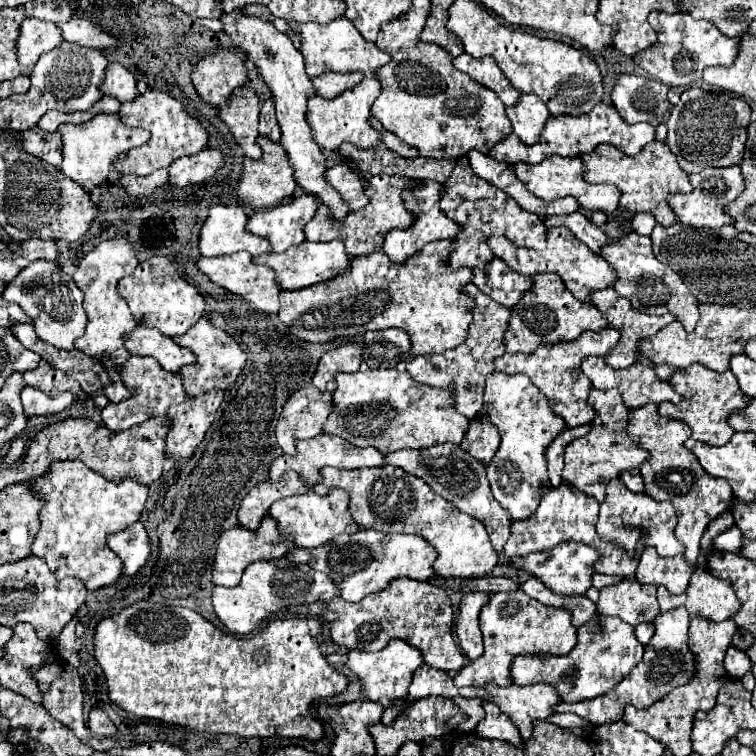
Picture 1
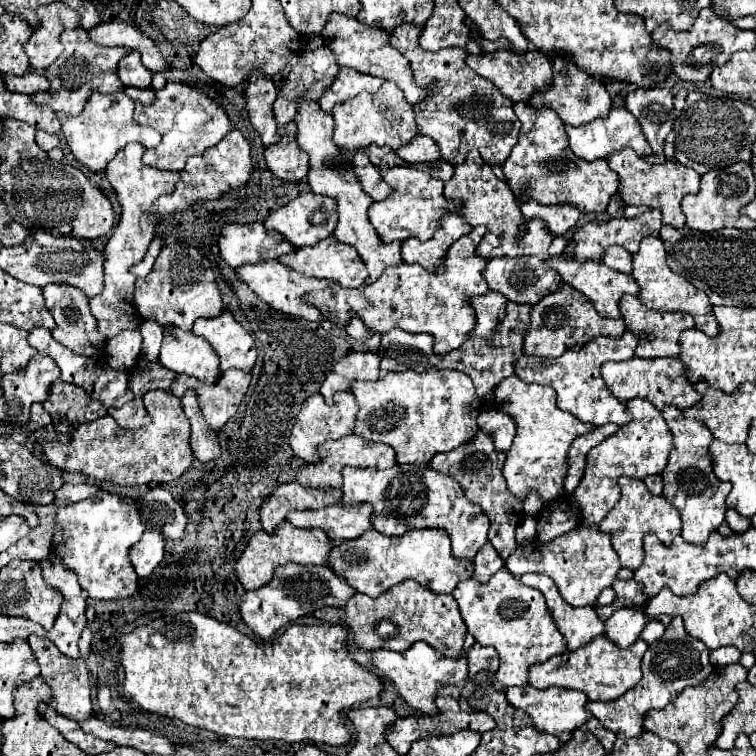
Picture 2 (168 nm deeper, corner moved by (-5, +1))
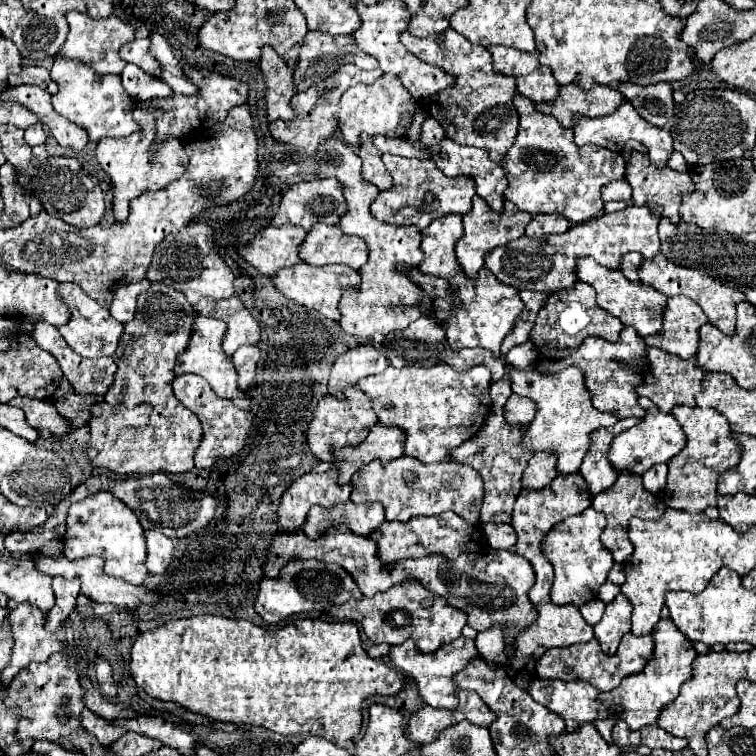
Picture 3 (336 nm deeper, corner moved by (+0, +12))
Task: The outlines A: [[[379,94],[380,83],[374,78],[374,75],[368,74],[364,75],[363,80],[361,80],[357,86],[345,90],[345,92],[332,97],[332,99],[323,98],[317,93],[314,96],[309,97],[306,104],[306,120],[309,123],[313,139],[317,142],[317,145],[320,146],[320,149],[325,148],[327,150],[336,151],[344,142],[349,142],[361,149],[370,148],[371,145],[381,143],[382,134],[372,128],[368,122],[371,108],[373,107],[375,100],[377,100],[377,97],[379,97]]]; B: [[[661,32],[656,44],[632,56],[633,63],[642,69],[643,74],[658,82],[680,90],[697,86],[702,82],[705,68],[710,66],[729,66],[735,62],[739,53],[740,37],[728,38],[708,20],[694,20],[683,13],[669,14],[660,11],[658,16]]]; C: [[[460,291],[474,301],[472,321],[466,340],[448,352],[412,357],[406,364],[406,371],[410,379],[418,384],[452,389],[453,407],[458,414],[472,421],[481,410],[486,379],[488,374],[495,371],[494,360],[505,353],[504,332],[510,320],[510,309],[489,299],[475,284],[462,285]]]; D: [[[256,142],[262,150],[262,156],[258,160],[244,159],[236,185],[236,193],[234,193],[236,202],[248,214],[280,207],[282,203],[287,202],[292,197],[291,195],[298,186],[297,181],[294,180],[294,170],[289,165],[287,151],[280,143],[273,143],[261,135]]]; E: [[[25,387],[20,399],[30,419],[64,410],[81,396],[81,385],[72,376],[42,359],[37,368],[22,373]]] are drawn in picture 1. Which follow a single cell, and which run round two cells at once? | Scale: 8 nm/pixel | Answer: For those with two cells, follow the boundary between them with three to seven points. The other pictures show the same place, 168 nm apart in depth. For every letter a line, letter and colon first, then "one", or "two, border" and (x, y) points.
A: one
B: one
C: one
D: one
E: two, border (25, 385), (30, 385), (53, 396), (66, 391), (71, 391), (76, 396)

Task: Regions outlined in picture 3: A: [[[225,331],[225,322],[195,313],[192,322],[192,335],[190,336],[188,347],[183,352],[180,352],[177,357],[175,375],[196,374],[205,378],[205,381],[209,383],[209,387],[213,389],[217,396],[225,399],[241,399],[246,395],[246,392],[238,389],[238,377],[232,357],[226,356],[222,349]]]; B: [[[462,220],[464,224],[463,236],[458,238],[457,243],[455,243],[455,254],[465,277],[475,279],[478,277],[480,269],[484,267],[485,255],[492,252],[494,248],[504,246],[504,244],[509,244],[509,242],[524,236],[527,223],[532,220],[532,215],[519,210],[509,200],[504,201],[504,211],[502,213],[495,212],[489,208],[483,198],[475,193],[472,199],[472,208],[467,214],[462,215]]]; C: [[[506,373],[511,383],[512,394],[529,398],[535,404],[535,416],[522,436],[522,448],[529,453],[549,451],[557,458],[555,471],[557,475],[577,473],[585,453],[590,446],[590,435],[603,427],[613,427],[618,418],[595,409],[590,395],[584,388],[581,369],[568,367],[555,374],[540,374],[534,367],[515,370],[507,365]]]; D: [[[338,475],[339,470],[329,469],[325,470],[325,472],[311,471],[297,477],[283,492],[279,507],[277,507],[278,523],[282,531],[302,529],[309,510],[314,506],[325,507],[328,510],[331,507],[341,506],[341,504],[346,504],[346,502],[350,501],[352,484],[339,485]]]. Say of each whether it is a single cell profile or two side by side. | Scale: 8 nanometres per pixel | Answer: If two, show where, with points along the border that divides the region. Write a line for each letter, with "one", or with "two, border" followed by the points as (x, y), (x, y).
A: one
B: one
C: one
D: one

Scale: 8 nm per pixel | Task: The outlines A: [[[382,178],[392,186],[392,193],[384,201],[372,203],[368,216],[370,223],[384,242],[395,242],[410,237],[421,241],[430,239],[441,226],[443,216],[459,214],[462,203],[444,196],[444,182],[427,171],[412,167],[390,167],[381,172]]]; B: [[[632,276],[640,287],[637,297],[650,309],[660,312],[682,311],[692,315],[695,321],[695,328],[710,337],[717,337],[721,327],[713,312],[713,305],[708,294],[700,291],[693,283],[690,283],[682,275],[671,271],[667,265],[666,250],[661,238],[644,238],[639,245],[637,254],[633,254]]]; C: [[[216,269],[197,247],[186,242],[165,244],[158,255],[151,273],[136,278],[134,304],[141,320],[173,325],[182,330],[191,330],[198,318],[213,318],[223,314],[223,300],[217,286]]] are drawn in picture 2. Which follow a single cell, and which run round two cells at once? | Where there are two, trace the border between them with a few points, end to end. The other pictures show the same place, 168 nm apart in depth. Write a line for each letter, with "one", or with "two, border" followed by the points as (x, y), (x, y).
A: one
B: one
C: one

